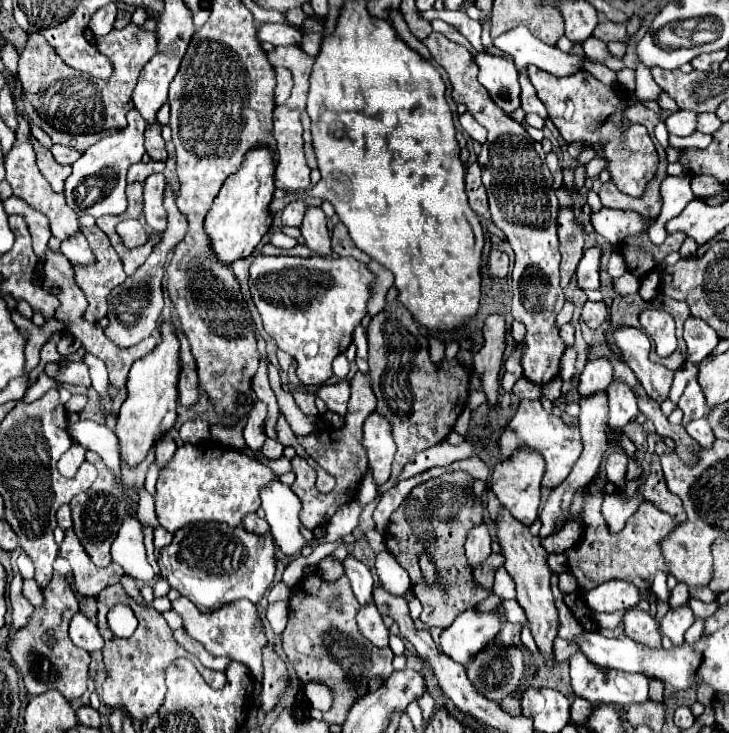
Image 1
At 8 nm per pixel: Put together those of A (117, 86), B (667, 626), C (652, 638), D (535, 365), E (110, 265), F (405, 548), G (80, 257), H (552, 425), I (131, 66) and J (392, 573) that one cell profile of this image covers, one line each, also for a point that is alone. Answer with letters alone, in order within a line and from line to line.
A I
B
C
D
E
F
G
H
J

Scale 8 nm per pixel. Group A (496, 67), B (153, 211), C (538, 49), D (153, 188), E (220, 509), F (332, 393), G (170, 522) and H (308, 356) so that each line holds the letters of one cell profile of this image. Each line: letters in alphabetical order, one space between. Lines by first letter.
A
B D
C
E G
F
H

